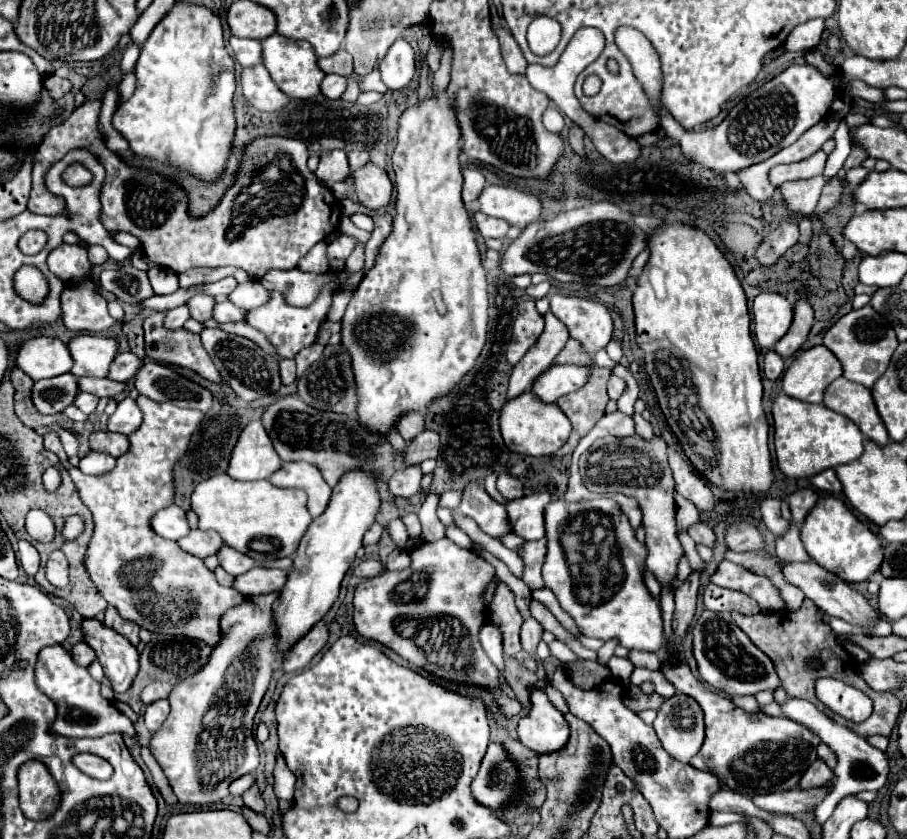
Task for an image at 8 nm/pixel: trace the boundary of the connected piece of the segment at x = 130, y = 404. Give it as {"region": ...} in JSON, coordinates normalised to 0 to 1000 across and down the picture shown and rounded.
{"region":[[[138,473],[129,480],[129,490],[120,497],[118,511],[142,518],[153,511],[155,502],[158,502],[158,495],[155,495],[155,487],[151,485],[151,478],[144,473]]]}

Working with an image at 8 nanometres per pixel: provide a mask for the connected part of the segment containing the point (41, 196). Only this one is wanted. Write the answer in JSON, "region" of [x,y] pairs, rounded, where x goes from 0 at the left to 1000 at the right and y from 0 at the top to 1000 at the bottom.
{"region":[[[96,118],[89,130],[80,135],[80,139],[72,142],[72,149],[58,151],[47,170],[43,173],[37,185],[35,222],[30,249],[43,256],[65,256],[69,254],[69,235],[63,235],[52,228],[47,221],[47,209],[54,201],[56,194],[65,192],[76,178],[83,175],[96,175],[109,190],[114,192],[118,201],[118,216],[114,221],[114,268],[122,275],[140,275],[144,280],[151,280],[158,290],[160,304],[193,323],[202,325],[211,318],[266,318],[277,330],[286,333],[294,321],[323,321],[327,318],[327,311],[352,287],[361,285],[374,268],[376,261],[376,242],[369,237],[367,228],[347,211],[345,204],[338,199],[338,175],[330,166],[312,163],[312,161],[288,161],[277,166],[270,173],[266,197],[259,209],[259,218],[246,230],[241,242],[224,259],[211,259],[208,256],[208,235],[206,228],[200,221],[193,221],[193,213],[175,206],[175,204],[160,204],[158,199],[147,199],[138,194],[127,180],[118,178],[114,170],[114,163],[109,163],[109,135],[111,135],[111,118]]]}

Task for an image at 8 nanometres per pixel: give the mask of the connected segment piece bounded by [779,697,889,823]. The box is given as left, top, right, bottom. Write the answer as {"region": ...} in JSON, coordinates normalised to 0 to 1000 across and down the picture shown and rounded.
{"region":[[[868,831],[865,838],[859,838],[863,852],[885,867],[890,867],[894,874],[899,874],[905,886],[910,886],[921,900],[923,900],[923,919],[921,921],[921,938],[918,943],[907,952],[907,957],[903,957],[903,962],[899,964],[897,971],[901,981],[912,979],[912,974],[918,969],[918,964],[923,962],[923,957],[934,950],[934,948],[943,948],[947,943],[969,943],[976,933],[978,933],[978,924],[980,924],[980,905],[974,895],[960,890],[951,878],[947,878],[943,871],[938,871],[932,864],[925,864],[923,859],[918,859],[916,855],[912,855],[907,847],[903,847],[896,838],[888,836],[888,833],[879,833],[879,831]]]}

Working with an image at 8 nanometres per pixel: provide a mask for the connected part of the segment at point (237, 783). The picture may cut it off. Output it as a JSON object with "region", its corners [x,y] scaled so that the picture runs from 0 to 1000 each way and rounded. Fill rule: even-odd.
{"region":[[[268,924],[268,926],[264,926],[264,928],[259,928],[259,931],[255,933],[252,943],[255,943],[257,948],[266,948],[268,943],[277,940],[279,933],[281,933],[281,926],[279,926],[279,924]]]}

